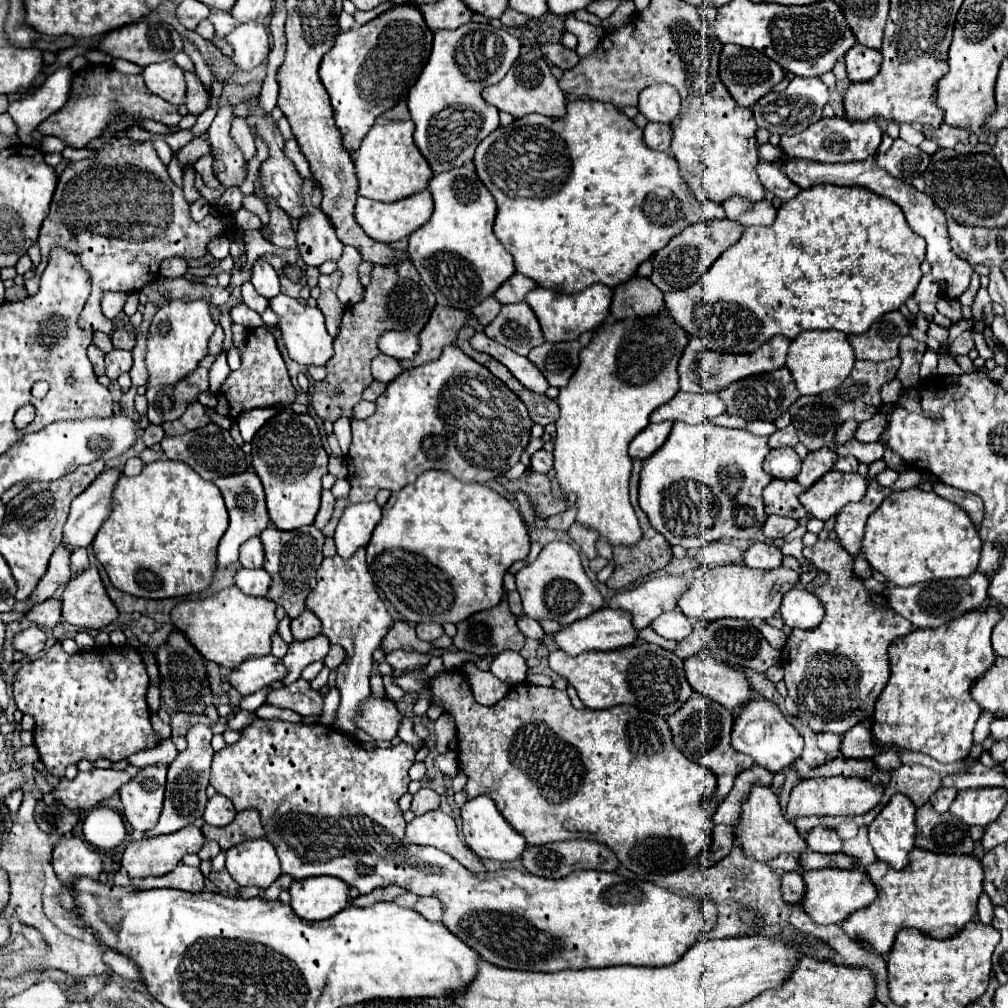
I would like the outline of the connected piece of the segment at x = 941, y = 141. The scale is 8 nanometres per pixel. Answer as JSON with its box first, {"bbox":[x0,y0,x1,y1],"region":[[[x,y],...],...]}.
{"bbox":[923,123,991,153],"region":[[[941,123],[941,127],[937,127],[937,129],[933,129],[933,127],[923,127],[923,133],[925,133],[927,139],[935,141],[939,147],[955,149],[955,151],[961,151],[961,153],[979,153],[979,151],[991,153],[991,145],[989,145],[989,143],[971,145],[967,131],[961,131],[961,129],[957,129],[957,127],[949,127],[949,125],[945,125],[945,123]]]}

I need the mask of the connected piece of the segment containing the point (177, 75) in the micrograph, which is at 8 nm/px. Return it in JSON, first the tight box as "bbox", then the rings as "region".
{"bbox":[143,61,185,105],"region":[[[161,61],[161,63],[151,63],[143,69],[143,79],[147,89],[165,99],[167,103],[173,105],[183,105],[185,101],[185,79],[183,79],[183,69],[175,61]]]}

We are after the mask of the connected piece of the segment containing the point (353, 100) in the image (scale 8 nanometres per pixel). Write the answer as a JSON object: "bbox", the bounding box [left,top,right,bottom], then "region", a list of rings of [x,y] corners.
{"bbox":[319,5,433,153],"region":[[[413,5],[393,7],[383,15],[375,17],[373,21],[337,35],[333,49],[321,61],[319,77],[331,97],[335,123],[343,133],[343,145],[349,153],[355,153],[359,149],[361,139],[367,135],[367,131],[371,129],[371,125],[379,115],[395,107],[399,101],[405,101],[405,91],[409,93],[409,89],[415,85],[421,69],[429,59],[431,45],[433,45],[433,31],[425,25],[421,11]]]}

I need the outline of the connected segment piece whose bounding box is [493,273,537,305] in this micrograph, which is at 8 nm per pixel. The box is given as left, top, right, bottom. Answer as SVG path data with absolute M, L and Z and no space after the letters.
M515 273L493 295L503 305L505 303L519 303L519 301L525 301L525 295L529 291L533 291L535 287L537 287L537 283L533 283L533 279L527 279L525 275Z

